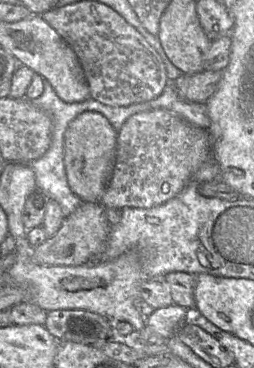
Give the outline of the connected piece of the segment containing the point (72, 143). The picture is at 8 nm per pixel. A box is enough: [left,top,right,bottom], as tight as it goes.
[64,112,117,203]

